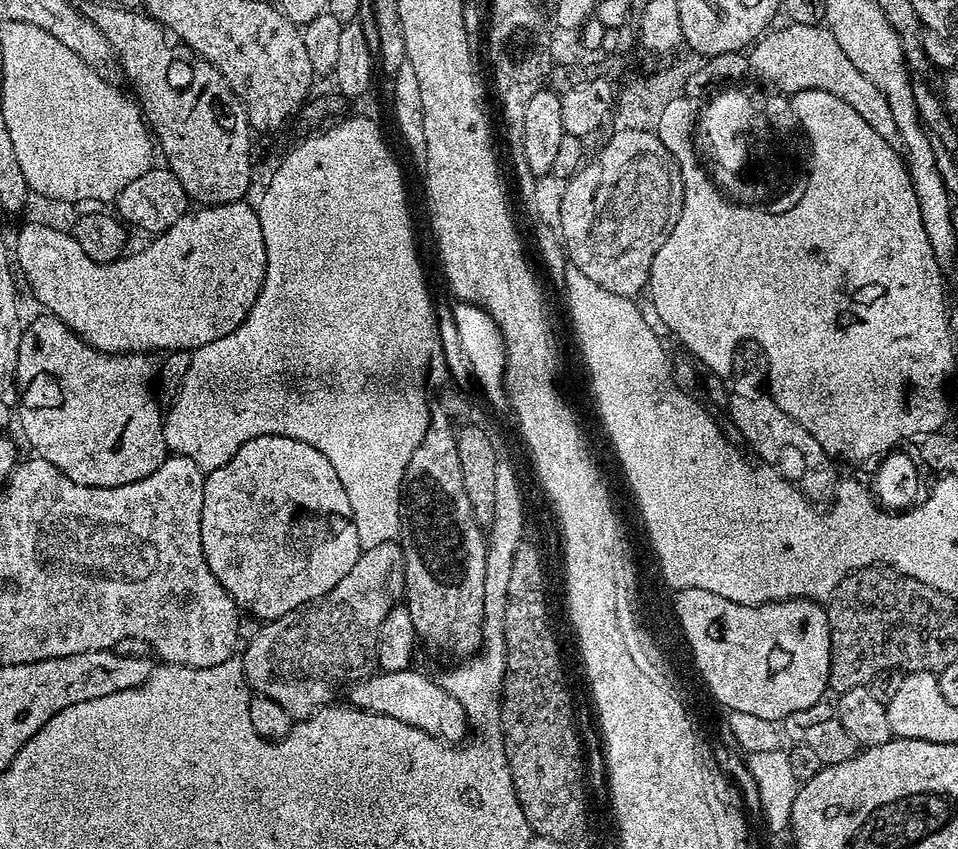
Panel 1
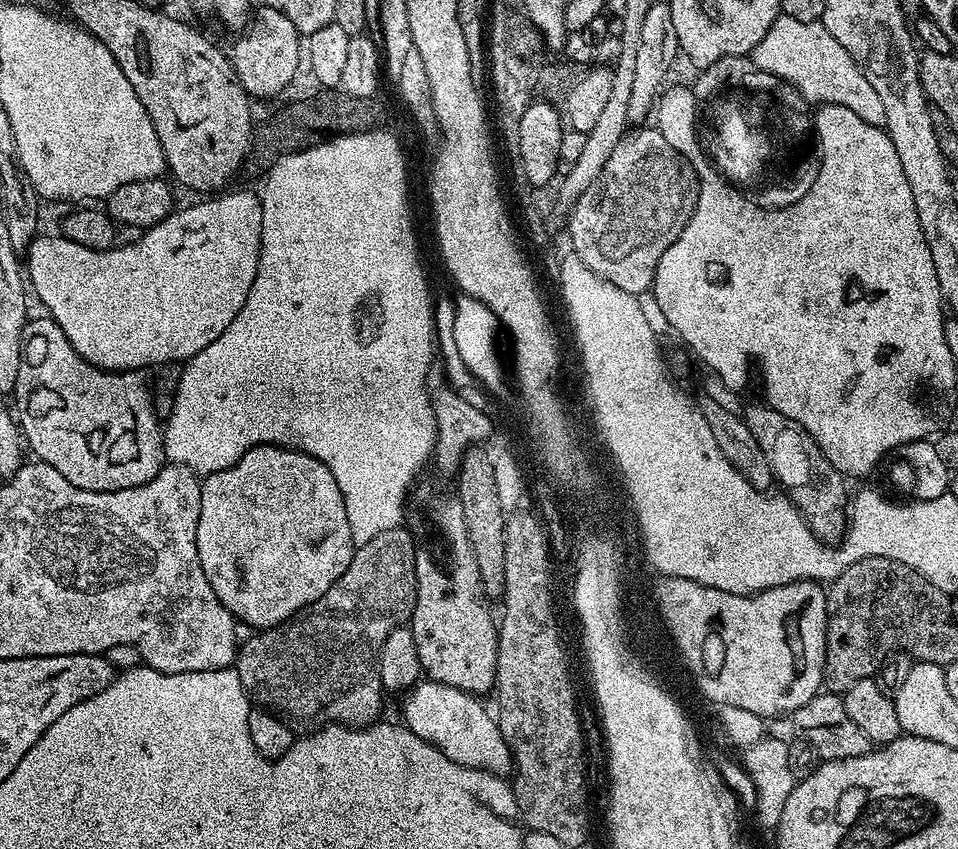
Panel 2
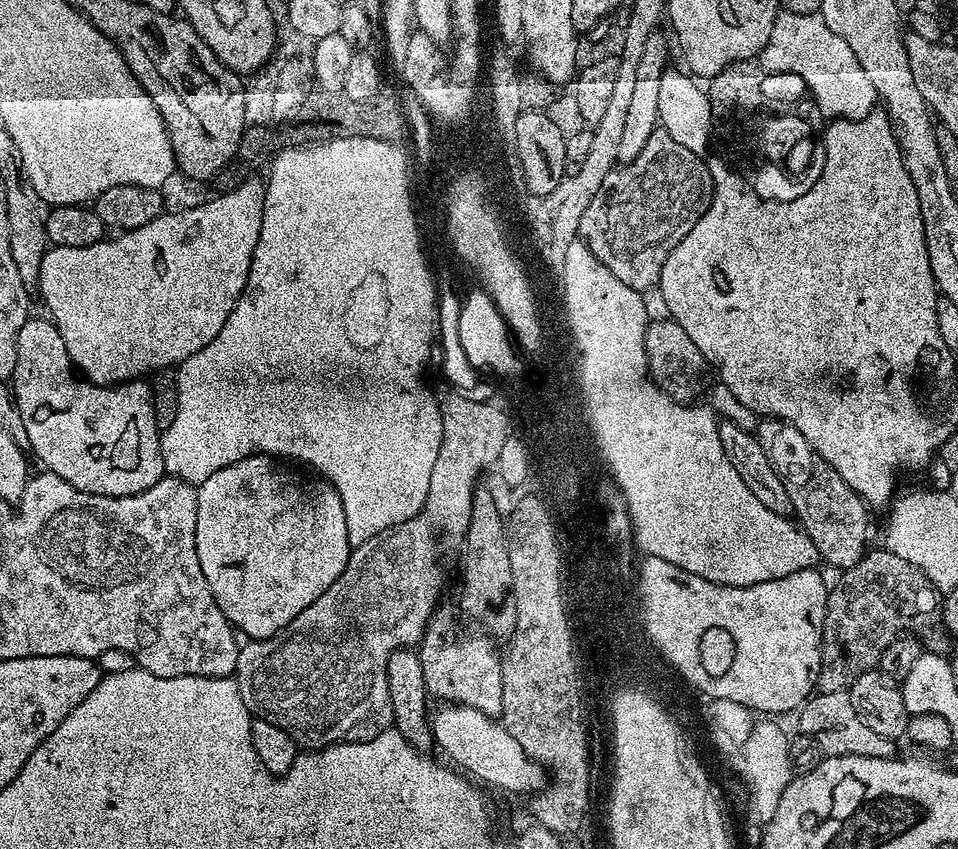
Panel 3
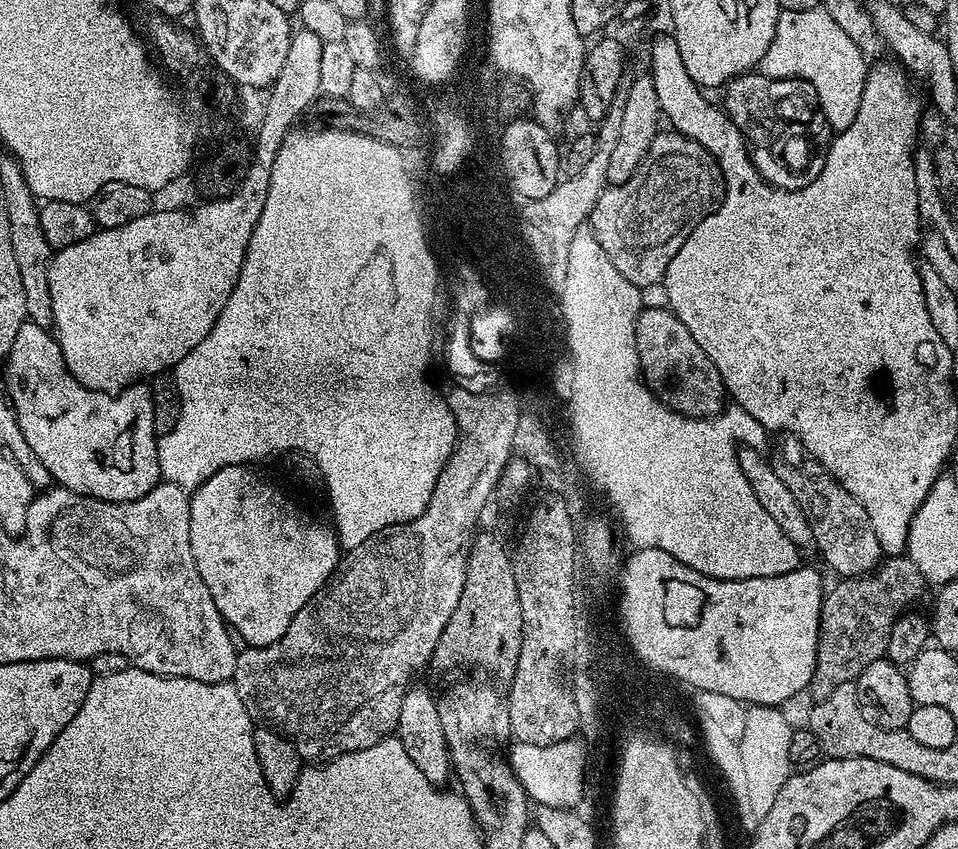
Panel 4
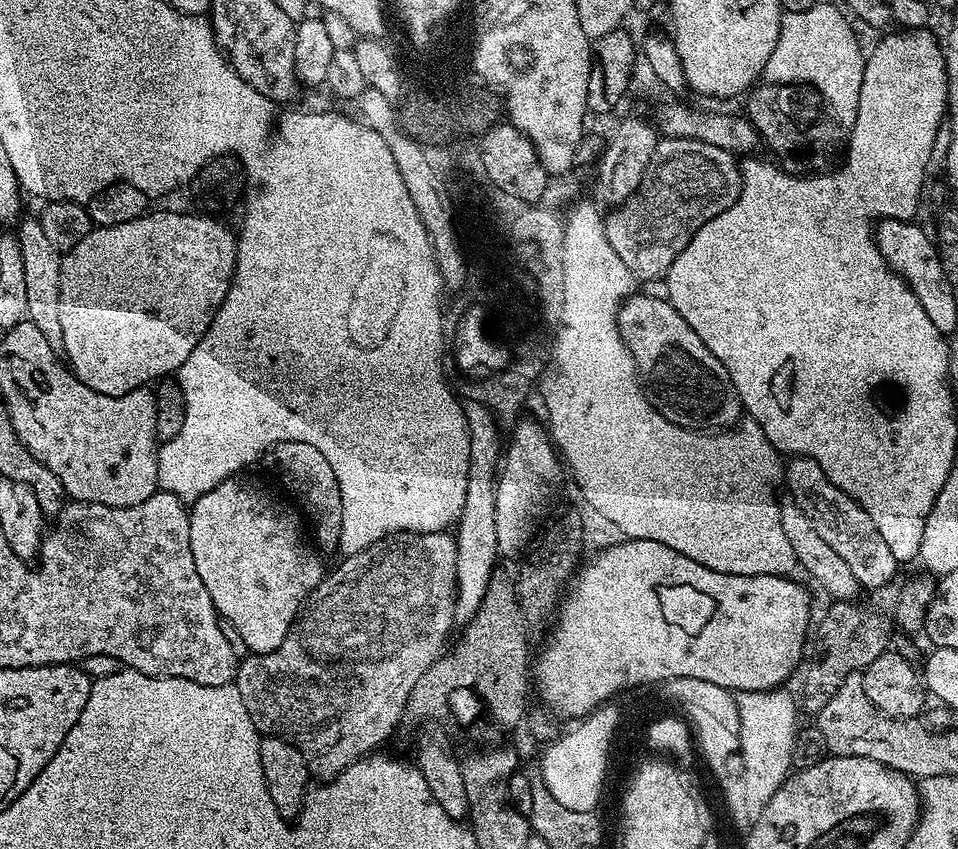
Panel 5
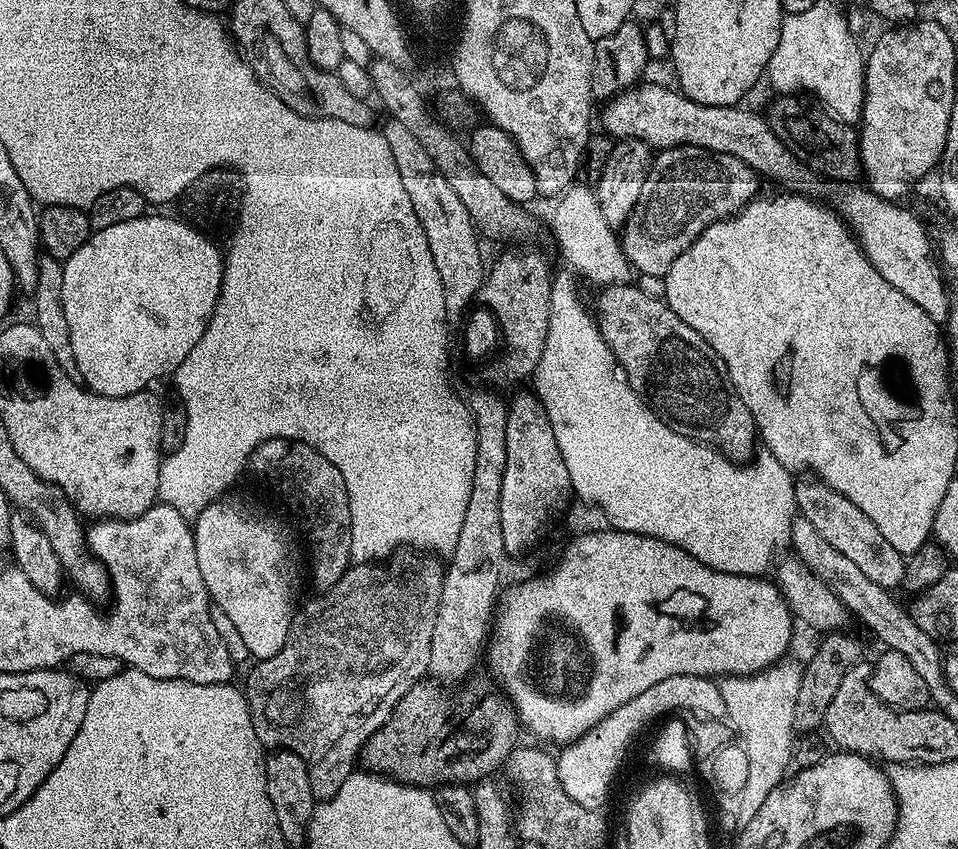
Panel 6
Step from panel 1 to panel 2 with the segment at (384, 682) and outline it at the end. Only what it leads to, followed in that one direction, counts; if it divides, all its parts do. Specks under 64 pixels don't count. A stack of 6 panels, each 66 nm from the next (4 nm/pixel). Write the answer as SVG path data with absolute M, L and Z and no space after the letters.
M424 678L407 689L404 698L404 727L427 744L435 744L450 762L497 774L507 773L513 767L511 750L499 732L497 717L488 713L473 693Z

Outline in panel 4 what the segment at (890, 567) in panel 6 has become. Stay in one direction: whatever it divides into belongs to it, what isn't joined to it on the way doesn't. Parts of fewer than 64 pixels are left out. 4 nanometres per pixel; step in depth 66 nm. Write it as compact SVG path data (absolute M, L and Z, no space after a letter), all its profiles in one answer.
M791 438L781 440L784 441L777 446L776 453L773 456L771 454L770 463L779 478L782 478L783 485L794 494L795 501L802 508L806 522L809 523L812 531L812 543L815 550L820 551L821 558L837 572L835 574L837 577L866 576L869 572L873 572L881 562L882 553L878 534L874 534L874 526L870 526L870 518L866 514L866 510L862 510L860 503L805 450L802 442Z

